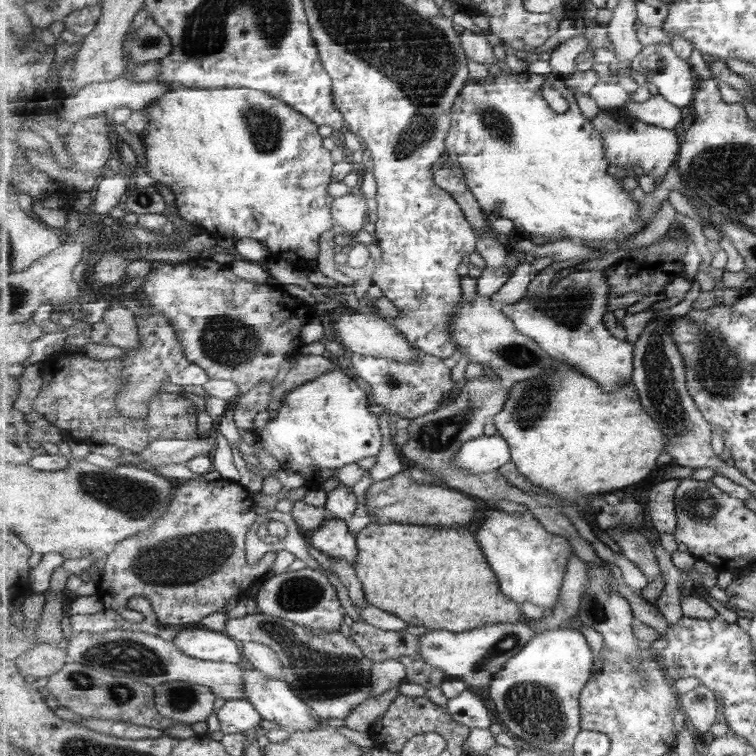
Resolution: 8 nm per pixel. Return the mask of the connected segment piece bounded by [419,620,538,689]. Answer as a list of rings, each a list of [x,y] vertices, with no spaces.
[[[527,620],[516,623],[489,624],[467,632],[453,632],[450,630],[431,630],[421,636],[421,655],[427,664],[443,669],[446,676],[453,676],[466,682],[471,689],[488,687],[495,679],[495,674],[501,671],[506,663],[519,655],[533,640],[536,629]]]

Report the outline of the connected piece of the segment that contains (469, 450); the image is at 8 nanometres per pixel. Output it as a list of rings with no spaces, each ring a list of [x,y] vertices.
[[[484,435],[466,443],[458,453],[456,462],[476,476],[496,475],[498,468],[512,462],[511,446],[500,435]]]

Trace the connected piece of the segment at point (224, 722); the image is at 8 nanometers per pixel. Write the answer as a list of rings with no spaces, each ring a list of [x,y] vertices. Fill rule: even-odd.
[[[246,698],[226,701],[216,714],[220,729],[227,734],[253,734],[254,728],[263,719],[252,701]]]

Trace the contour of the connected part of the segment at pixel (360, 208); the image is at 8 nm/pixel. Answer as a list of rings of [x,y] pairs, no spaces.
[[[359,192],[336,198],[333,201],[332,210],[337,224],[350,235],[365,228],[370,211],[367,208],[367,199]]]

